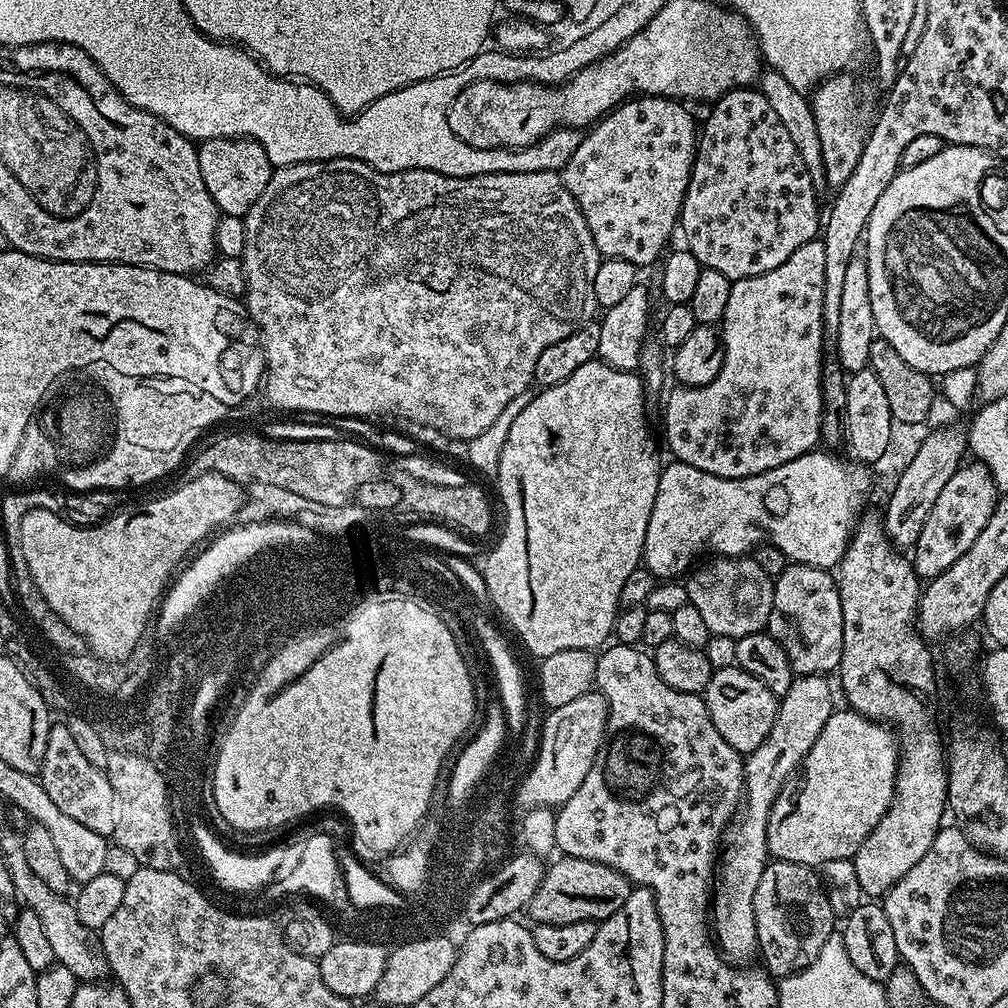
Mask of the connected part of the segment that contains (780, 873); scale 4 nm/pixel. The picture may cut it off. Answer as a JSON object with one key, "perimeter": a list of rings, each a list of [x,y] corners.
{"perimeter":[[[773,859],[767,864],[762,878],[758,878],[758,890],[754,890],[754,922],[758,952],[761,957],[764,955],[763,967],[773,977],[793,976],[794,973],[810,966],[810,962],[818,958],[818,950],[822,950],[826,938],[830,938],[834,931],[832,920],[834,921],[834,913],[815,867],[778,859]]]}

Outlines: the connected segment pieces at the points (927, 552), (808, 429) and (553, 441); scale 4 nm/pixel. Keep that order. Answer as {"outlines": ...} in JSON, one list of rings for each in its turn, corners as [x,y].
{"outlines":[[[[968,462],[960,467],[954,478],[942,486],[942,494],[938,494],[938,502],[934,502],[934,510],[930,510],[930,518],[926,518],[922,534],[918,534],[914,549],[916,575],[929,581],[954,566],[954,562],[958,562],[958,558],[962,558],[962,554],[974,546],[974,538],[982,534],[986,522],[990,522],[990,514],[994,514],[997,499],[998,489],[986,465]]],[[[817,238],[806,242],[806,246],[798,246],[782,266],[733,283],[722,321],[724,361],[718,378],[697,388],[676,386],[664,404],[664,436],[679,463],[698,466],[698,470],[722,478],[746,478],[774,470],[774,466],[811,452],[821,443],[822,370],[826,359],[822,318],[825,282],[826,250],[823,239]]],[[[597,358],[586,362],[586,366],[578,366],[578,370],[574,370],[566,382],[558,382],[558,386],[537,391],[530,404],[511,423],[505,445],[502,446],[498,474],[494,479],[494,484],[500,487],[500,500],[504,503],[505,512],[504,533],[500,541],[496,540],[494,544],[498,549],[498,596],[500,588],[508,588],[508,592],[502,592],[504,596],[540,596],[540,658],[558,654],[558,650],[596,650],[607,645],[622,608],[621,596],[626,578],[641,567],[646,526],[650,526],[650,510],[654,510],[654,498],[658,498],[658,482],[662,471],[662,459],[656,453],[656,440],[648,429],[648,416],[644,413],[644,396],[644,381],[636,372],[611,368],[605,360]]]]}

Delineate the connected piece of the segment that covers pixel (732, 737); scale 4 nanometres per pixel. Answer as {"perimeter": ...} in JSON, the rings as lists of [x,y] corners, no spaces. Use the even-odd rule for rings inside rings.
{"perimeter":[[[735,666],[715,669],[702,695],[718,734],[722,734],[734,750],[747,754],[758,750],[758,746],[766,742],[766,734],[770,734],[770,726],[774,726],[778,698],[766,690],[754,674],[746,674],[746,670]]]}

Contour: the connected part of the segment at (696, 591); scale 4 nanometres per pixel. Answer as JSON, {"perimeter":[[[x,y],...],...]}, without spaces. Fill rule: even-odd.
{"perimeter":[[[750,556],[715,557],[700,568],[695,567],[685,581],[688,602],[698,610],[705,619],[709,635],[740,639],[747,634],[763,631],[768,624],[769,615],[773,611],[773,579],[765,574],[756,560]]]}

